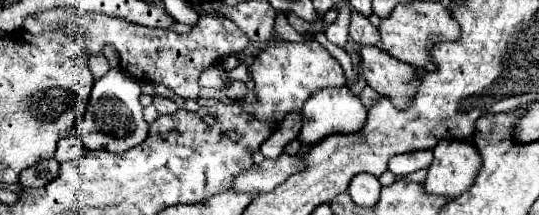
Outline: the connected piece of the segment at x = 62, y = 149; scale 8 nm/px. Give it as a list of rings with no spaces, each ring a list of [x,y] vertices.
[[[69,134],[69,136],[65,136],[65,138],[61,138],[61,140],[57,142],[55,160],[57,160],[59,164],[71,162],[71,160],[83,156],[83,152],[85,152],[85,146],[83,146],[81,138],[79,138],[77,134]]]

